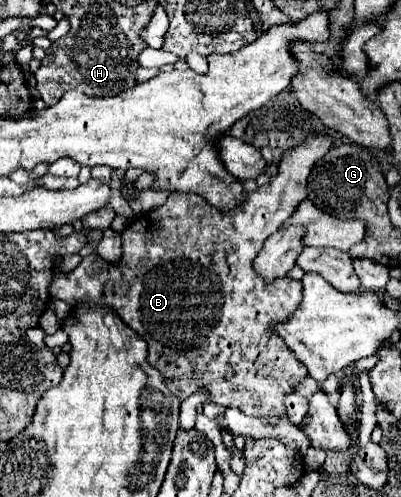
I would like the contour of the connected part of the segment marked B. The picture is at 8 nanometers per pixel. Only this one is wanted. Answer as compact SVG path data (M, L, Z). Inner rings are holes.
M322 132L308 134L300 146L282 154L278 174L270 178L270 184L260 186L254 192L244 192L244 200L228 212L212 206L200 194L174 192L164 206L140 216L122 232L122 258L118 264L110 264L98 254L90 254L82 258L76 270L54 274L50 296L60 298L70 306L76 302L98 302L114 308L120 318L146 340L148 364L164 376L166 386L178 398L188 398L200 386L206 386L216 404L240 408L248 416L274 420L276 414L286 410L284 396L292 392L292 384L308 374L306 366L294 358L284 338L274 332L278 324L298 310L302 302L302 284L290 276L276 280L276 284L264 284L252 270L252 260L262 250L264 240L278 232L292 210L306 198L306 180L314 164L332 146L332 136Z

